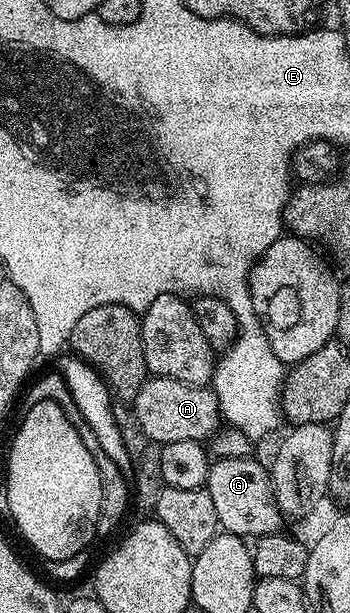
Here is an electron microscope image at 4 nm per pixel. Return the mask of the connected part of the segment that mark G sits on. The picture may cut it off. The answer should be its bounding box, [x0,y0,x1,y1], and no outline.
[207,457,283,539]

